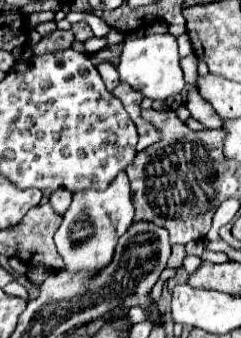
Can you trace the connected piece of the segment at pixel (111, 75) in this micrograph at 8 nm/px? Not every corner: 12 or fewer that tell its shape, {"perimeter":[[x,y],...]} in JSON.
{"perimeter":[[110,61],[98,63],[102,81],[106,89],[120,83],[118,71]]}

